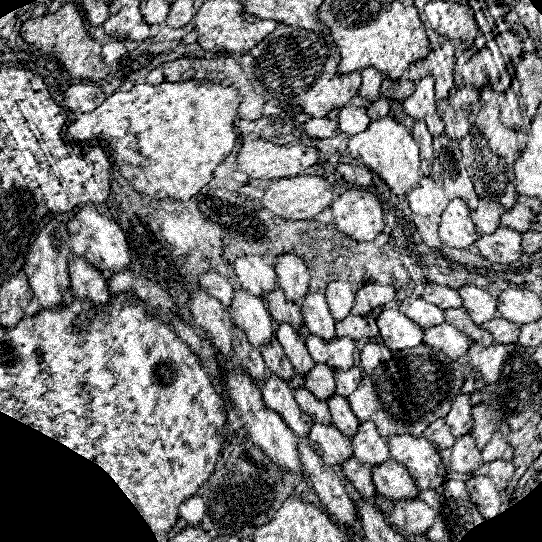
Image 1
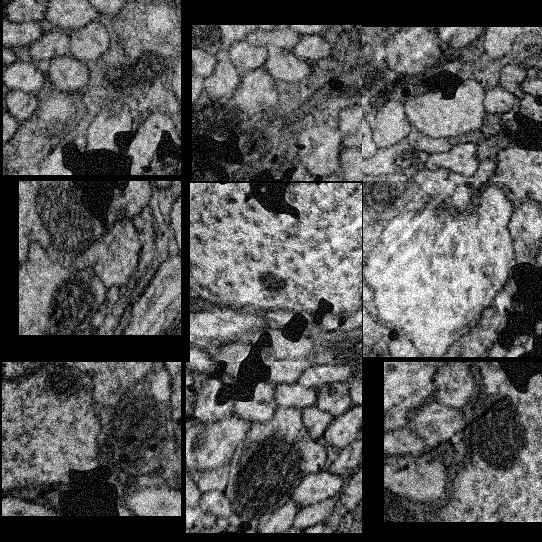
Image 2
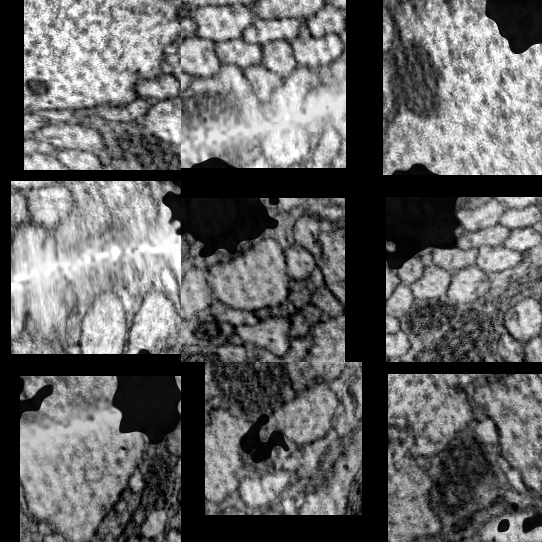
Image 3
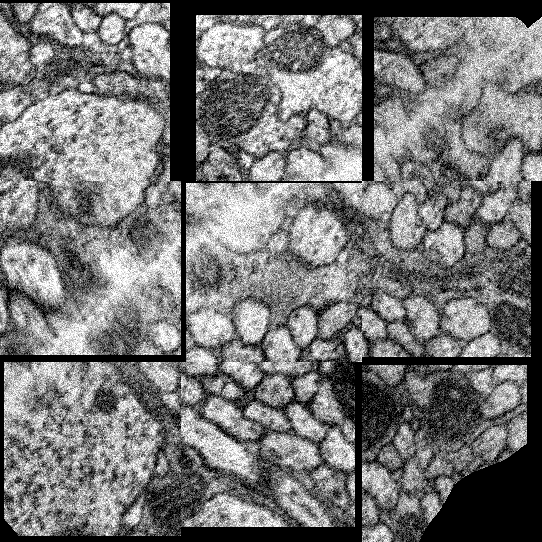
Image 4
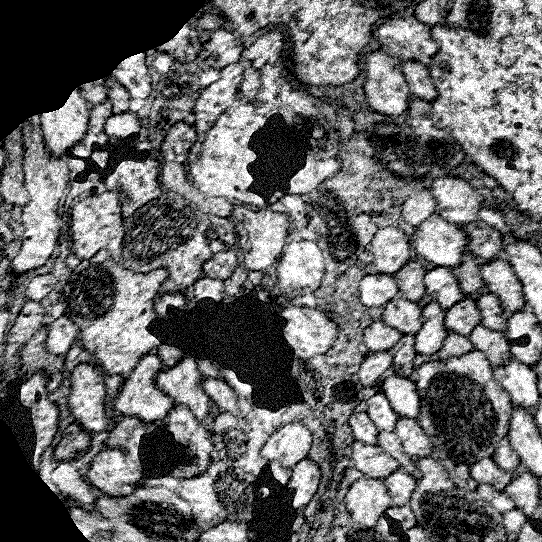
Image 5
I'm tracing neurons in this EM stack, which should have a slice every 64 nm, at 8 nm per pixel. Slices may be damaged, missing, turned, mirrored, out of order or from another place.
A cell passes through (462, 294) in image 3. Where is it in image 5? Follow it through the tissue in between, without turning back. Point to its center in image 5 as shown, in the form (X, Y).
(366, 497)

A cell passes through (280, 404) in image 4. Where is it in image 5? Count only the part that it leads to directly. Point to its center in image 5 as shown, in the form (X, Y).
(462, 317)

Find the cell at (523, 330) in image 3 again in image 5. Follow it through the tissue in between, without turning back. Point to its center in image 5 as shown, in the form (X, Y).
(303, 483)

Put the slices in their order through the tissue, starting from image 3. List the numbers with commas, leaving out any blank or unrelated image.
3, 2, 1, 4, 5

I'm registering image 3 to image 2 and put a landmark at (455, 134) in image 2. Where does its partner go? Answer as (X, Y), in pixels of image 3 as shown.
(258, 304)

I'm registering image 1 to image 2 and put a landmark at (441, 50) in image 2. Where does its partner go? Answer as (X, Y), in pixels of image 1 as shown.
(345, 190)

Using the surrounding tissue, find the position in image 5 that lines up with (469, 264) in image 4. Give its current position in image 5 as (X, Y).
(309, 508)

